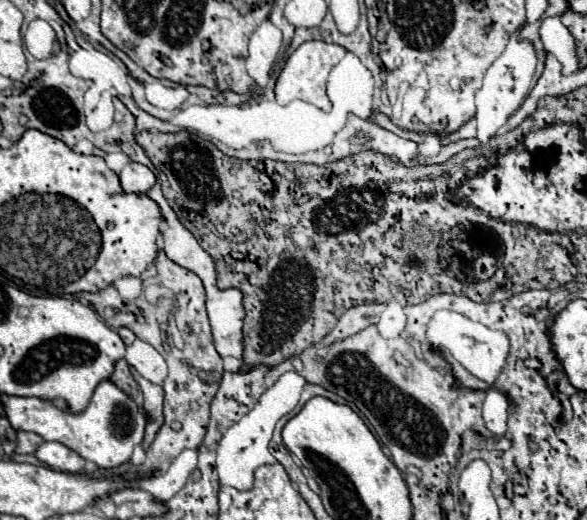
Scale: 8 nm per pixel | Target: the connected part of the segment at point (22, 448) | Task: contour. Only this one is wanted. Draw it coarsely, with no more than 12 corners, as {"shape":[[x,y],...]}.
{"shape":[[17,432],[17,454],[33,454],[43,442],[35,432]]}

